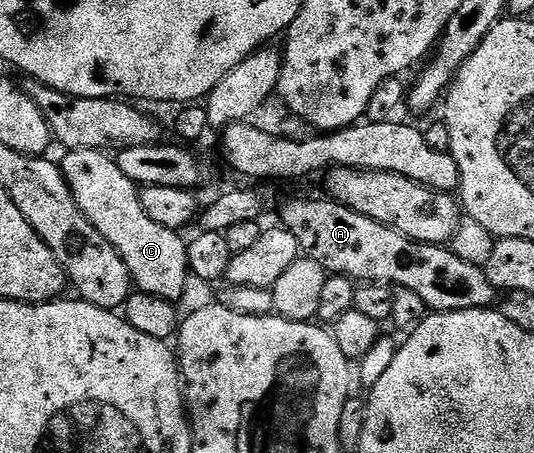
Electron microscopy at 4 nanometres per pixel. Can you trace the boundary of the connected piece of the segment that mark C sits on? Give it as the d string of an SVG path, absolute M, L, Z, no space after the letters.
M71 150L65 155L66 159L61 159L62 174L72 188L84 216L88 216L90 223L105 236L108 244L116 248L116 252L130 269L133 285L141 293L178 300L186 290L186 281L191 281L192 278L186 255L187 239L182 239L183 235L177 230L169 230L164 228L164 224L156 224L156 220L152 220L152 216L144 212L144 204L140 204L139 187L128 176L124 176L117 161L108 155L106 150Z

